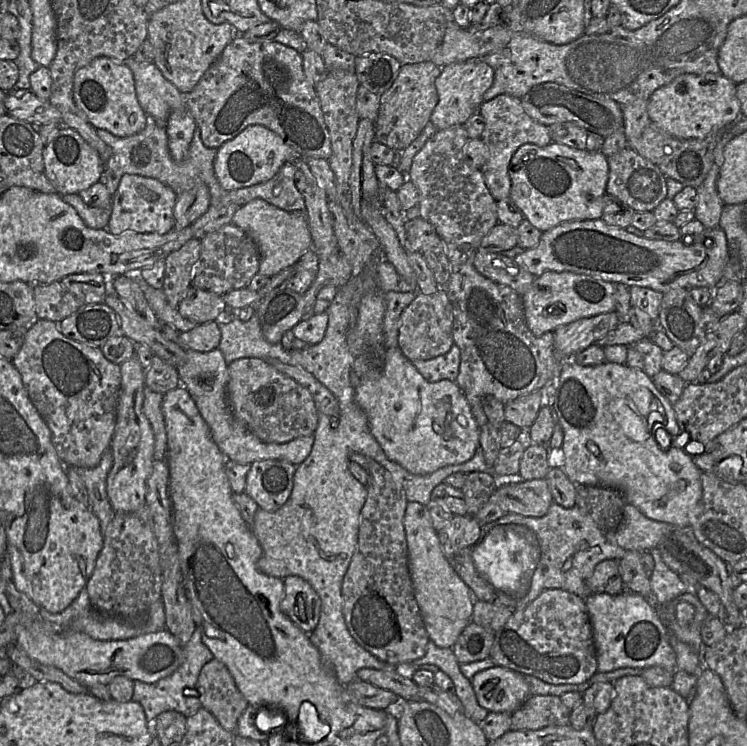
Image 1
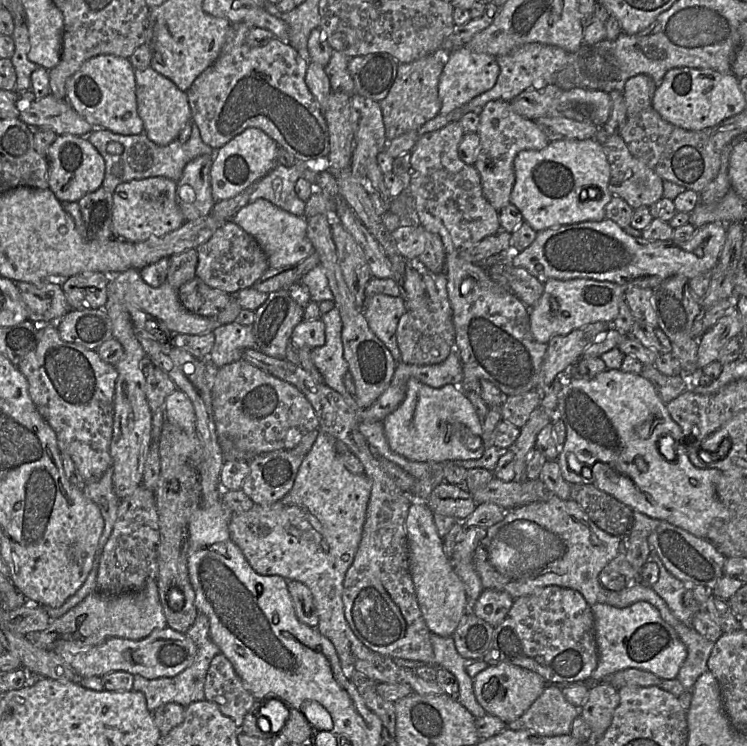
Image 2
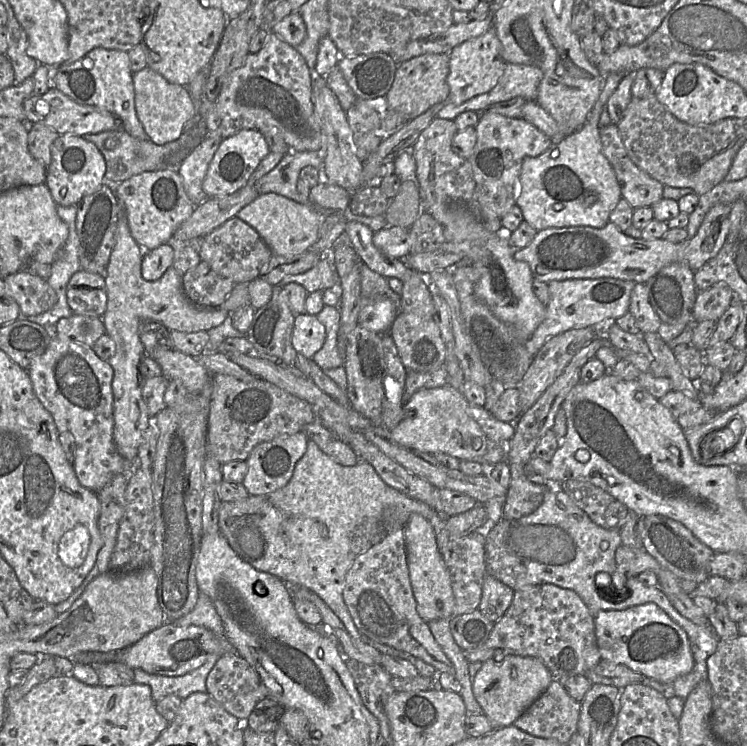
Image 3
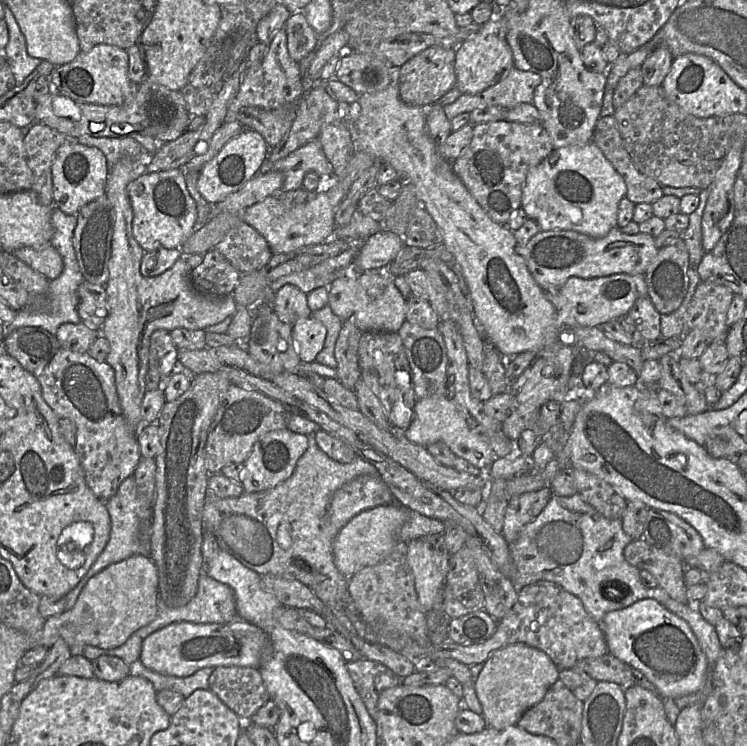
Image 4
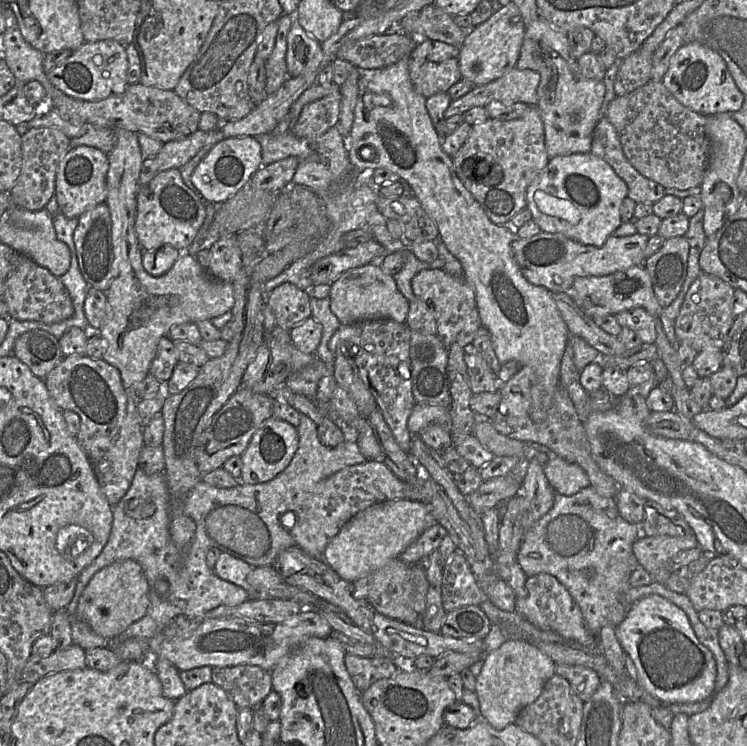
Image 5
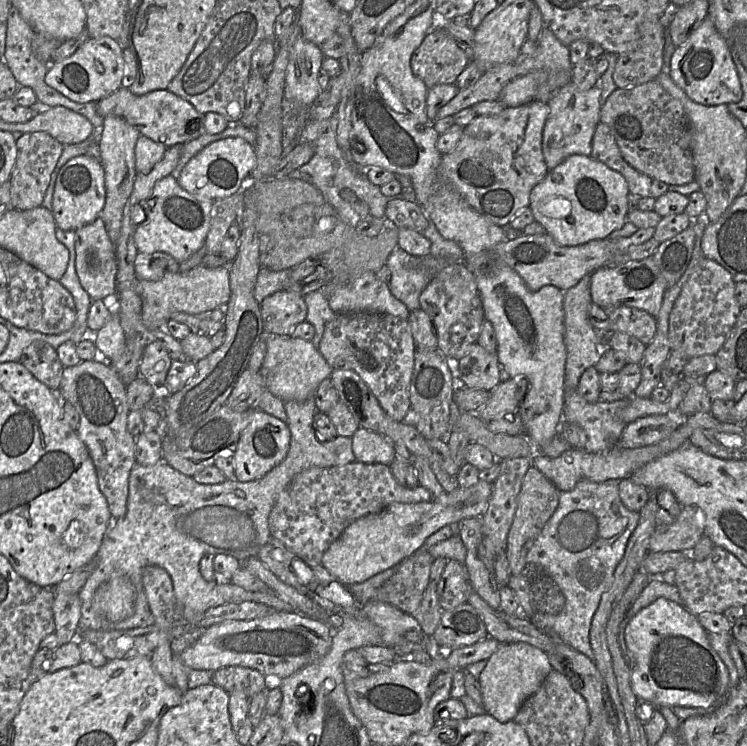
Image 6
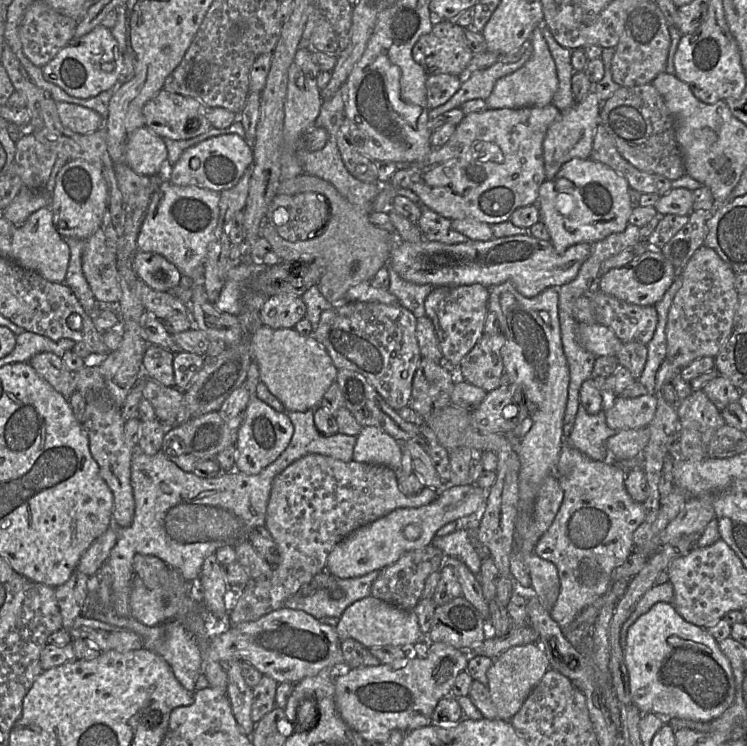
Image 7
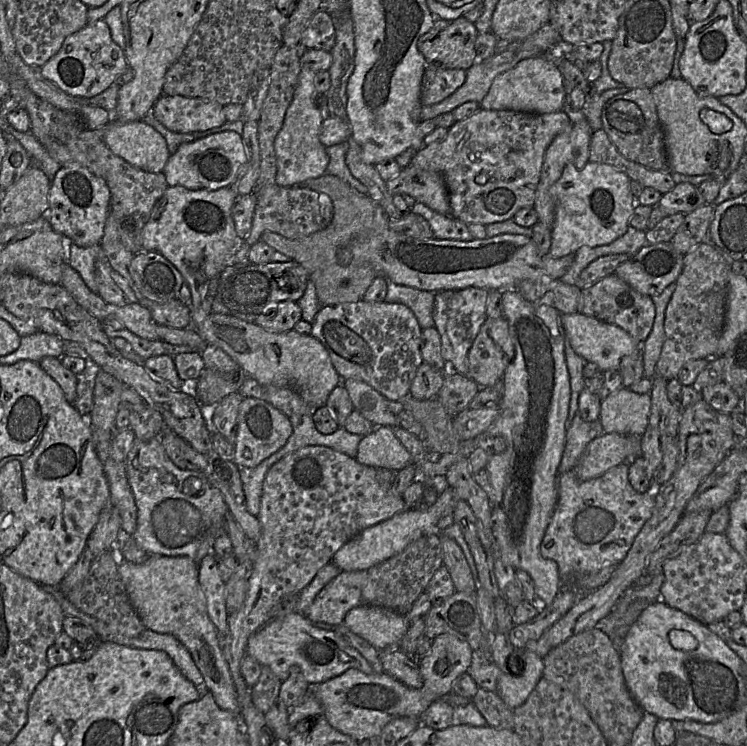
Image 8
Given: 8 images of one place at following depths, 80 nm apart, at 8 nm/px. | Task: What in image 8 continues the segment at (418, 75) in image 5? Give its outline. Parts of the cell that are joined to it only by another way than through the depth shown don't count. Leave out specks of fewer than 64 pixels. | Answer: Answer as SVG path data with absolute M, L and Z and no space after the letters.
M463 16L455 20L435 19L432 28L418 40L418 50L426 65L467 70L476 61L478 31Z

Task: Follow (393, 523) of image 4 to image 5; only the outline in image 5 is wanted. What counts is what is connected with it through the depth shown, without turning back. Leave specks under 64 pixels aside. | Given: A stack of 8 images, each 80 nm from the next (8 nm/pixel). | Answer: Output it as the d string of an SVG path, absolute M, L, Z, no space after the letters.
M408 499L372 505L351 518L328 543L323 561L353 583L400 556L425 530L437 523L429 504Z

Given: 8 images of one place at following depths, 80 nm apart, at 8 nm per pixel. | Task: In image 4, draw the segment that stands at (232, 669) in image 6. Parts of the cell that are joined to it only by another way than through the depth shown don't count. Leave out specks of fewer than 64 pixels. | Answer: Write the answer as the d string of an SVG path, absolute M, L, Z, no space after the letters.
M218 666L209 677L209 688L241 720L242 728L270 698L258 668Z

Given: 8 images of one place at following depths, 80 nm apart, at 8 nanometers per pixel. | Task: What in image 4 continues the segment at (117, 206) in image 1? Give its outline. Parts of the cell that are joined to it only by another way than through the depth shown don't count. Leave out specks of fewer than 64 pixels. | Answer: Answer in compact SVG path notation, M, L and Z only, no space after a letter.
M182 168L145 172L127 186L133 209L133 235L144 252L180 248L196 230L197 203L190 195Z

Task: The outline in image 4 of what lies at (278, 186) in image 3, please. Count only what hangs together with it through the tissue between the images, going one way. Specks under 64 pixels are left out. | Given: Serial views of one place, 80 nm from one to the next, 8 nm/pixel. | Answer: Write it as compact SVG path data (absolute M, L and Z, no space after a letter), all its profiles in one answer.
M318 138L274 163L268 162L266 158L260 172L271 170L280 171L284 175L280 192L303 188L303 178L310 171L316 172L323 178L324 183L321 188L333 177L333 166L327 159Z

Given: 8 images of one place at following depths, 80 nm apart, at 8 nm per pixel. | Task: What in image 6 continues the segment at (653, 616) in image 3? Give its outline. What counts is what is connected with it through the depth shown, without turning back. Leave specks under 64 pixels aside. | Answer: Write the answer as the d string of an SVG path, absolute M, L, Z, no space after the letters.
M658 598L639 611L625 629L628 663L631 672L632 690L638 699L647 700L657 706L691 707L716 710L729 694L729 672L708 640L708 632L683 605Z

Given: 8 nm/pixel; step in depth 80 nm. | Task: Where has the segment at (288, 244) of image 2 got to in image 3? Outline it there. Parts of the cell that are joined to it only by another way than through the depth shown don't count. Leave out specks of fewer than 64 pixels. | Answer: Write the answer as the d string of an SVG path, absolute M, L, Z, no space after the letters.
M273 192L259 195L236 215L253 227L273 254L291 257L308 251L317 241L326 214L311 204L301 204Z

